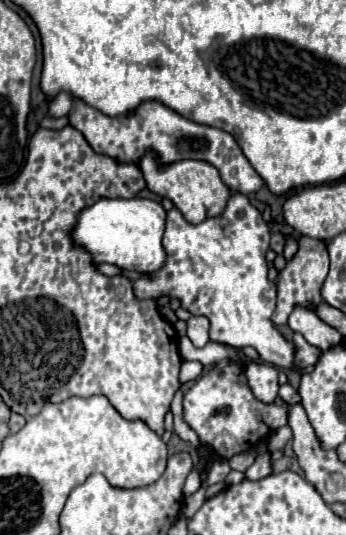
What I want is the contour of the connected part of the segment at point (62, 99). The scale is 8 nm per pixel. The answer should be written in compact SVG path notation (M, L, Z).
M61 92L61 94L57 94L55 100L51 100L51 104L49 104L49 112L51 112L51 116L57 116L57 118L59 118L59 116L69 114L71 106L73 106L71 96L69 96L67 92Z

